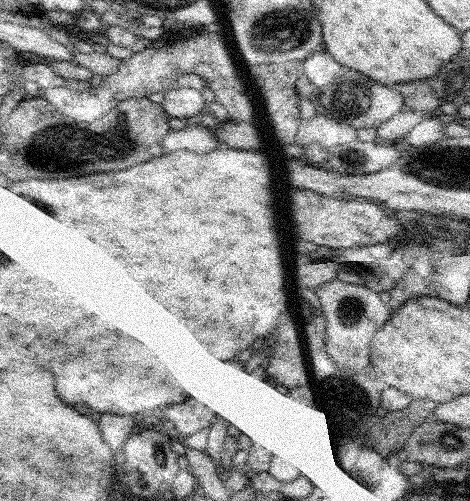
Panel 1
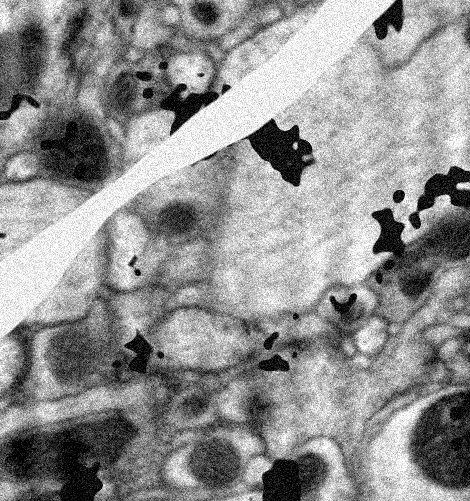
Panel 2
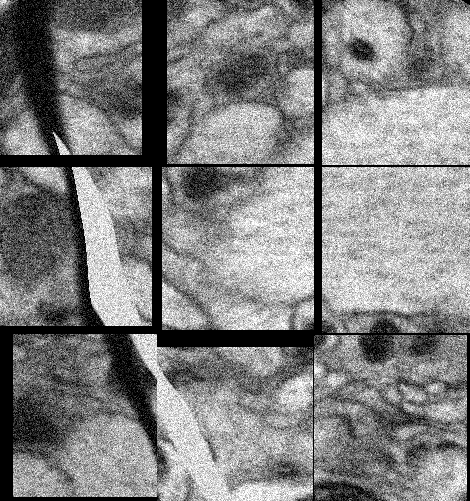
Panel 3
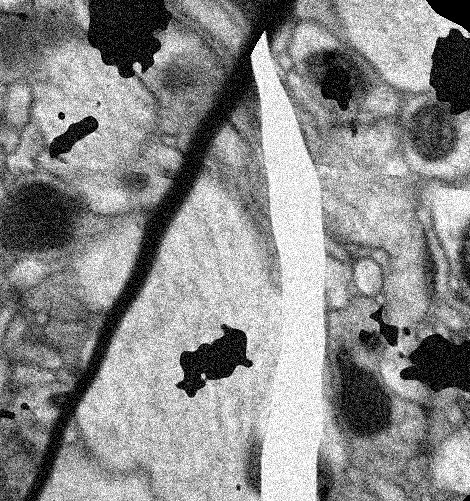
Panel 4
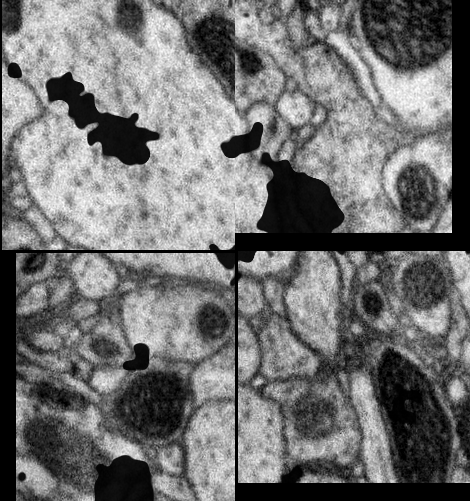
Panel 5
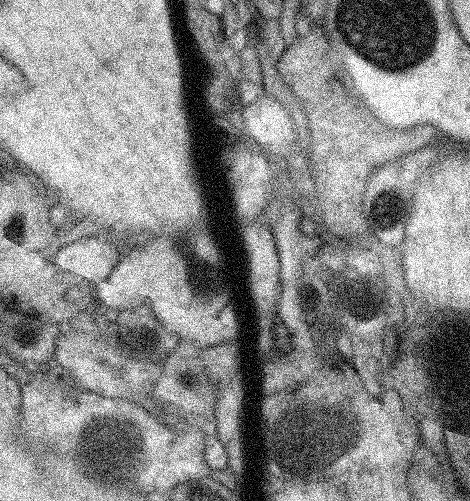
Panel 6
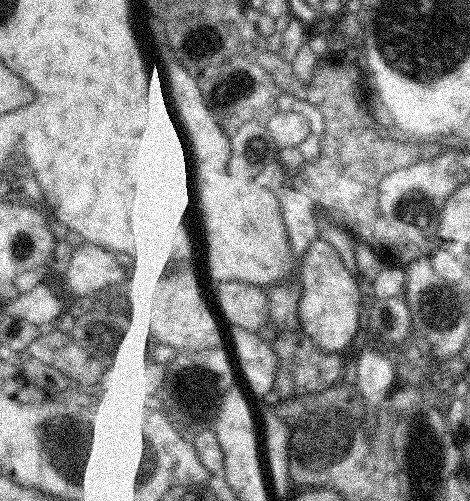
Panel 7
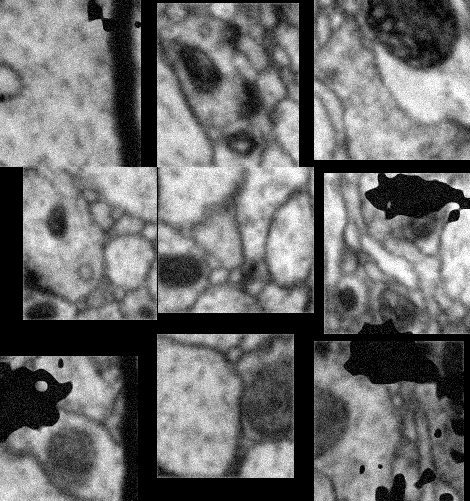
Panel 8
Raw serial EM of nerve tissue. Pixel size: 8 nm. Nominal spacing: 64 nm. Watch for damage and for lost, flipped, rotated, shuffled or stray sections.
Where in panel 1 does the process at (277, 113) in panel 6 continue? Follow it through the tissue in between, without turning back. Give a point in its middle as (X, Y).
(178, 102)

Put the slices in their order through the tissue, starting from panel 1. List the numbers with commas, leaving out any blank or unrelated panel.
1, 4, 5, 2, 7, 3, 6, 8

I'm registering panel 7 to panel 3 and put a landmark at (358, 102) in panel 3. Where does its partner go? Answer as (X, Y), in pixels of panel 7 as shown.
(75, 219)

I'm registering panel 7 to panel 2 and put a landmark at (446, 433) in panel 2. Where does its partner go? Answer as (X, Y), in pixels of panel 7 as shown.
(416, 50)

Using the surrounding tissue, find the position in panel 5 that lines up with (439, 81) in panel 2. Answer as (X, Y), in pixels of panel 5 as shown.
(53, 59)

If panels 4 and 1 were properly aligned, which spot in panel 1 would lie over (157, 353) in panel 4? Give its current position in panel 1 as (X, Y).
(195, 299)

